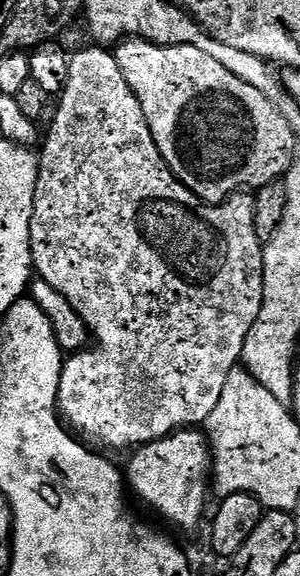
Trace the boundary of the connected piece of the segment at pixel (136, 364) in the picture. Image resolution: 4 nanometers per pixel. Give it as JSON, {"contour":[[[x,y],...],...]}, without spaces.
{"contour":[[[106,47],[93,48],[82,49],[71,56],[66,93],[114,93],[114,113],[58,113],[50,125],[50,130],[47,133],[45,130],[44,140],[40,145],[38,182],[30,220],[30,254],[37,276],[48,282],[56,291],[60,291],[60,295],[64,295],[68,303],[72,303],[72,307],[84,319],[87,329],[96,341],[98,337],[98,345],[102,348],[102,357],[74,355],[63,364],[57,408],[67,422],[70,420],[79,429],[77,432],[83,438],[91,437],[102,445],[115,445],[116,448],[122,449],[125,445],[141,447],[151,441],[159,441],[172,433],[201,426],[209,419],[210,413],[215,410],[216,403],[220,400],[220,391],[228,380],[229,372],[240,365],[244,339],[248,339],[248,331],[252,331],[252,323],[256,323],[256,315],[260,315],[260,303],[264,295],[264,242],[256,235],[256,211],[253,196],[249,192],[233,193],[221,205],[207,205],[191,189],[184,187],[184,183],[180,183],[168,163],[164,163],[152,139],[152,131],[144,119],[144,111],[132,87],[128,87],[113,52]]]}

